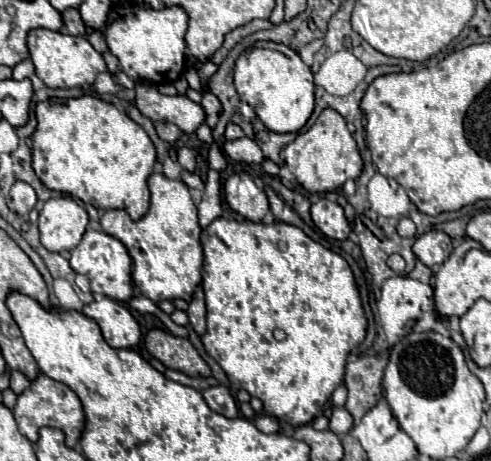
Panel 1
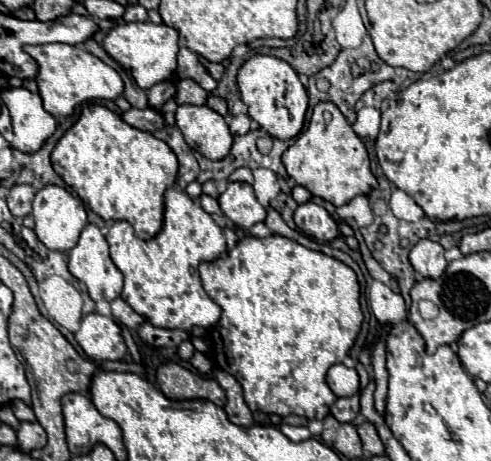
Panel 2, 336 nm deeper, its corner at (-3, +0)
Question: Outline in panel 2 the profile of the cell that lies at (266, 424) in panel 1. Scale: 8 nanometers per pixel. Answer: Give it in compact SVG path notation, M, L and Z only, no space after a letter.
M283 423L279 429L281 429L281 431L283 431L291 441L305 441L305 439L311 437L311 433L309 433L307 427L293 427L293 425Z

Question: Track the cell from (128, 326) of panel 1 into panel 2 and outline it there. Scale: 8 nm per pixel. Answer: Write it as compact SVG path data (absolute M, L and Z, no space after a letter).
M99 313L83 317L81 327L75 333L75 341L89 359L97 361L119 361L127 351L119 325L111 317Z

